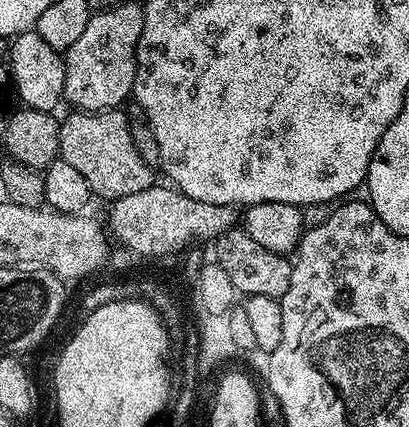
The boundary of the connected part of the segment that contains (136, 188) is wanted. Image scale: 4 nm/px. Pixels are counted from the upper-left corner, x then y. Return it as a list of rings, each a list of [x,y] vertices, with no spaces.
[[[123,110],[78,111],[63,116],[60,124],[59,158],[66,160],[90,185],[93,196],[100,195],[107,201],[130,197],[130,193],[142,193],[142,189],[153,186],[153,168],[142,161],[138,149],[134,149],[134,137],[130,120]]]

